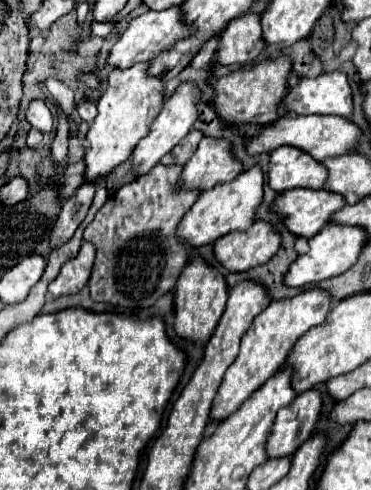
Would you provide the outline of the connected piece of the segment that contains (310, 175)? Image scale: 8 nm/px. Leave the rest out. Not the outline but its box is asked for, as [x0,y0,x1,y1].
[268,146,328,192]

